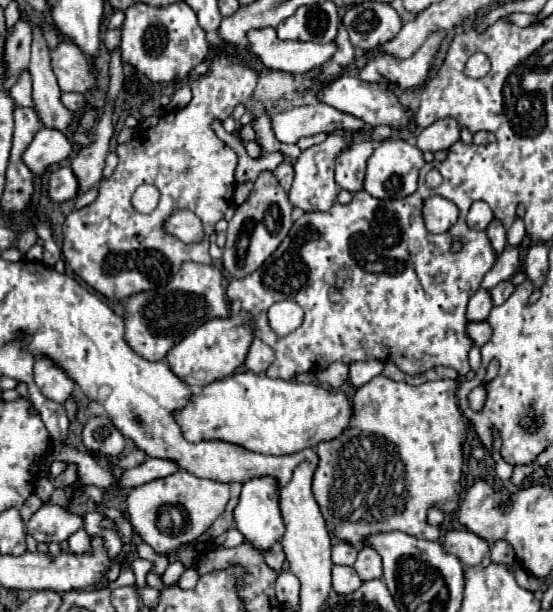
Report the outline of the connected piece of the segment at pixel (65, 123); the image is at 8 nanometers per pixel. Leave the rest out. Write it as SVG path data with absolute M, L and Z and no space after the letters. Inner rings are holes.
M33 27L29 73L33 79L33 103L43 125L51 129L67 131L75 123L77 115L61 103L61 89L49 63L49 47L39 27Z

